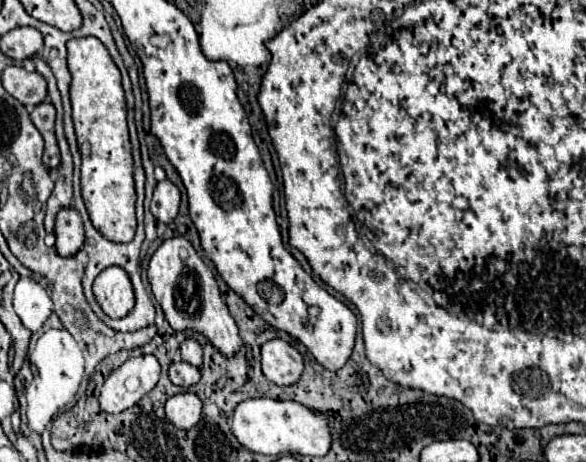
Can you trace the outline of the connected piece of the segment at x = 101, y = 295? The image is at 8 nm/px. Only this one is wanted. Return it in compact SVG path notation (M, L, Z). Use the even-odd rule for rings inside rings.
M109 266L95 278L93 294L109 318L125 318L135 306L131 280L125 270L119 270L119 266Z

